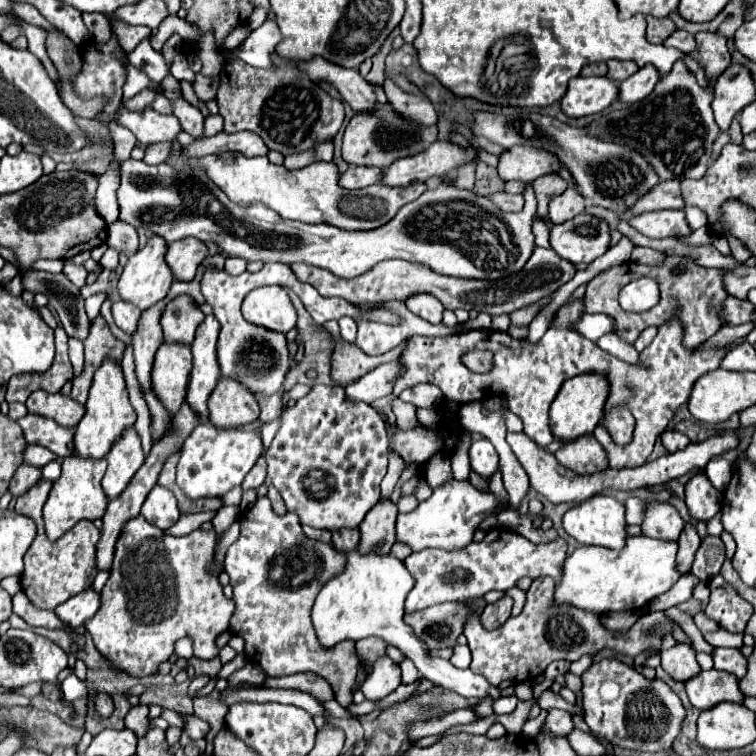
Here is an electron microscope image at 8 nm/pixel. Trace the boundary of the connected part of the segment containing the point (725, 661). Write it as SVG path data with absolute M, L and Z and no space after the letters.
M718 647L718 649L714 649L712 659L714 659L714 669L718 669L718 671L734 673L738 679L742 679L746 675L748 663L746 663L744 655L740 653L740 649Z

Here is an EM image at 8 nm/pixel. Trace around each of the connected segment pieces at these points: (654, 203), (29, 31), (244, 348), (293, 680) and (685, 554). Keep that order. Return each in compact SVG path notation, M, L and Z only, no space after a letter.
M662 181L658 183L648 195L638 199L638 203L626 215L638 215L646 211L660 211L660 209L684 209L680 181Z
M24 23L24 25L22 25L22 29L24 29L24 35L26 35L26 39L28 39L28 49L30 49L30 53L34 53L34 55L42 61L42 65L46 67L48 75L50 75L54 81L58 81L58 73L56 73L56 69L54 69L52 61L48 59L48 55L46 55L46 47L44 47L46 31L44 31L44 29L40 29L40 27L28 25L28 23Z
M266 263L258 273L242 273L238 277L228 275L226 271L206 271L202 279L202 293L206 303L212 305L216 319L222 323L220 339L218 339L218 363L222 369L222 377L232 377L244 383L254 393L276 393L284 377L292 365L292 357L288 353L288 345L282 333L272 333L266 329L258 329L250 325L240 311L242 299L248 291L262 285L306 285L300 283L292 269L284 263Z
M296 673L290 677L266 677L262 687L266 689L298 689L304 693L310 693L312 697L320 699L320 701L328 701L334 697L332 687L328 685L328 681L324 681L322 677L314 675L314 673Z
M686 525L682 535L680 535L680 541L678 541L678 569L682 575L690 573L690 567L694 563L694 555L700 547L700 537L696 533L696 529L692 525Z

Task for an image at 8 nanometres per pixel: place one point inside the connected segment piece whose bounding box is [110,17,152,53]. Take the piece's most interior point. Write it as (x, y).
(128, 36)

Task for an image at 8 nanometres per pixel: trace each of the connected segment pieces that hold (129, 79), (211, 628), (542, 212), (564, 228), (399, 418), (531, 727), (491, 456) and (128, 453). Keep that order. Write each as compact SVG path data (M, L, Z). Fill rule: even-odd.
M124 57L124 67L126 67L126 83L124 83L123 101L127 101L130 97L134 97L136 93L144 91L144 89L158 89L162 91L160 83L154 83L150 77L146 77L146 73L142 73L140 69L134 69L134 65L130 65L130 61Z
M142 515L122 527L110 577L100 593L102 607L84 625L98 653L114 669L132 677L156 675L158 667L174 653L174 643L186 635L194 639L196 657L218 657L216 639L228 629L234 603L224 597L218 577L206 571L214 543L214 531L198 529L190 535L174 537L150 525Z
M556 173L552 175L542 175L532 183L534 191L536 191L536 199L538 199L538 217L544 219L548 215L548 203L552 197L564 193L568 189L568 183L558 177Z
M582 213L576 219L554 225L550 245L562 259L574 265L592 263L610 247L610 227L604 219Z
M396 398L392 403L392 411L396 416L396 427L398 430L406 431L418 424L416 407L411 403L406 403Z
M542 709L539 716L529 720L528 723L526 721L522 727L521 735L524 735L525 737L534 737L542 727L547 715L548 715L548 711Z
M480 439L470 447L470 465L480 477L490 479L498 469L498 453L488 439Z
M134 427L126 429L126 433L112 445L110 453L106 455L106 461L108 469L102 479L102 487L108 499L116 499L144 463L140 437Z

